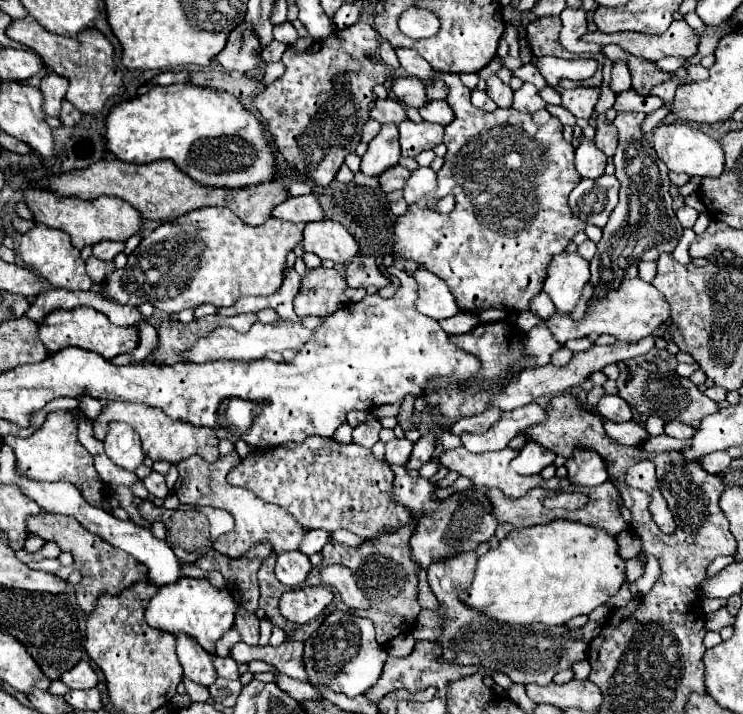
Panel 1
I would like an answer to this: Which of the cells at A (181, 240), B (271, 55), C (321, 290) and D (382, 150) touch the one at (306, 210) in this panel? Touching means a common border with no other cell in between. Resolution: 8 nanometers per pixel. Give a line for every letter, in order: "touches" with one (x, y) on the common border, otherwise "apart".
A: touches (287, 221)
B: apart
C: apart
D: apart

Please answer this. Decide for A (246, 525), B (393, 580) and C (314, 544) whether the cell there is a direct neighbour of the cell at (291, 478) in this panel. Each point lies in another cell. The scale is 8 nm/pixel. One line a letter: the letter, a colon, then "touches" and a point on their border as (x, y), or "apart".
A: touches (262, 499)
B: touches (391, 529)
C: touches (319, 528)

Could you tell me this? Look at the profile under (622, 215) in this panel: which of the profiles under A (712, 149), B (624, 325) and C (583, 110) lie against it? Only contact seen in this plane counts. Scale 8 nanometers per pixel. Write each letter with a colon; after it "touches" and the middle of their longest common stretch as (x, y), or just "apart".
A: touches (660, 158)
B: touches (616, 288)
C: apart

